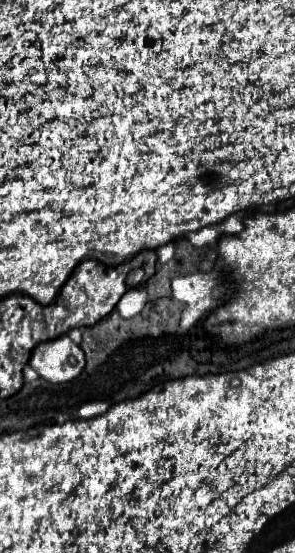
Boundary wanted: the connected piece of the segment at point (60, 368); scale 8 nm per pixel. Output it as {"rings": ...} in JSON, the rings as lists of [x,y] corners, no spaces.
{"rings":[[[61,335],[39,343],[31,351],[29,365],[49,383],[65,383],[83,371],[85,357],[79,345],[75,345],[67,335]]]}

